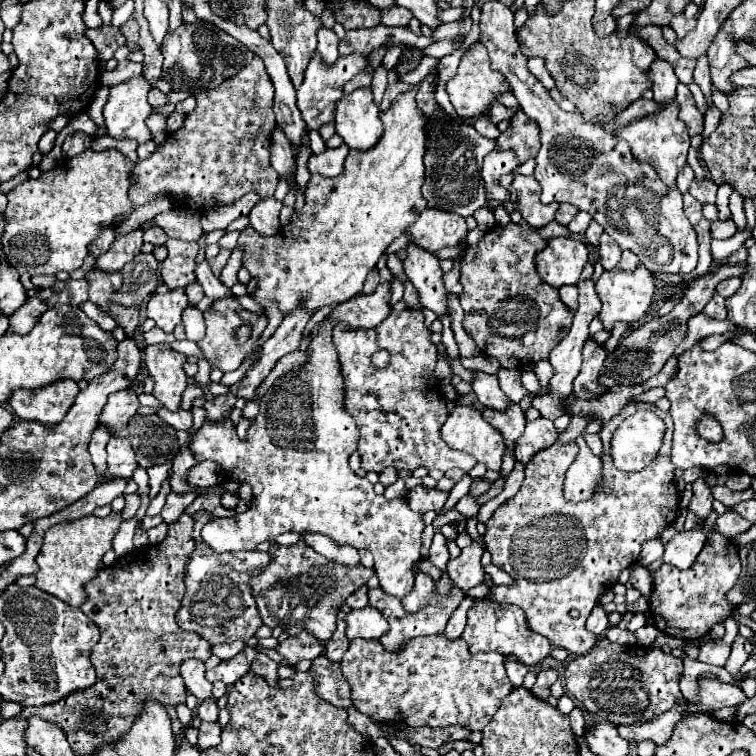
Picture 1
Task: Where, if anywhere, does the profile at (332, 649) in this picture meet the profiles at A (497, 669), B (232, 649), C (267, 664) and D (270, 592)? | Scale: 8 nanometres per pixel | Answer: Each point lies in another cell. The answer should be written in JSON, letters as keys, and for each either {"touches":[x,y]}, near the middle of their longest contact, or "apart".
{"A":{"touches":[345,652]},"B":"apart","C":"apart","D":{"touches":[332,634]}}

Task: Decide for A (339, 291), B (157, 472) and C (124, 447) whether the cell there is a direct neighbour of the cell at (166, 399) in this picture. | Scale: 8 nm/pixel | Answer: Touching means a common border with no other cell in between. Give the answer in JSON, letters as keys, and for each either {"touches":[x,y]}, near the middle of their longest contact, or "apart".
{"A":"apart","B":"apart","C":"apart"}

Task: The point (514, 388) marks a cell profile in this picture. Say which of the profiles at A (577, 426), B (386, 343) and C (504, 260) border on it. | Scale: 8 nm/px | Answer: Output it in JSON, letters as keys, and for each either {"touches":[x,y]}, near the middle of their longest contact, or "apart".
{"A":"apart","B":"apart","C":{"touches":[511,368]}}

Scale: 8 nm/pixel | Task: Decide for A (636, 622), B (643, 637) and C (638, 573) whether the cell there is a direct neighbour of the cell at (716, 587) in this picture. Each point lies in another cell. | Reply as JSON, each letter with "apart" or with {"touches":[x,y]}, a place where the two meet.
{"A":{"touches":[651,613]},"B":{"touches":[655,626]},"C":{"touches":[652,585]}}

